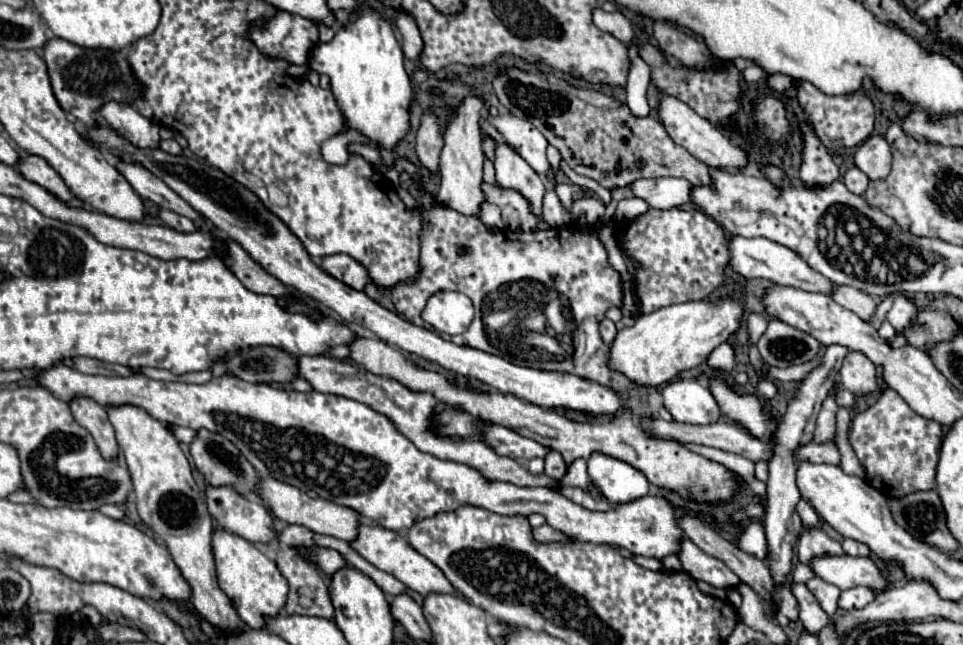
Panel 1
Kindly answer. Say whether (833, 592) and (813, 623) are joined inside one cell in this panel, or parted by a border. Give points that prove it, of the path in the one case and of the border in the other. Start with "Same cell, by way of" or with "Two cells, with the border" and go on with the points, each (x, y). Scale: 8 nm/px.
Two cells, with the border (806, 583), (807, 588), (813, 593), (813, 596), (817, 598), (817, 600), (819, 601), (821, 608), (823, 608), (823, 610), (830, 617)

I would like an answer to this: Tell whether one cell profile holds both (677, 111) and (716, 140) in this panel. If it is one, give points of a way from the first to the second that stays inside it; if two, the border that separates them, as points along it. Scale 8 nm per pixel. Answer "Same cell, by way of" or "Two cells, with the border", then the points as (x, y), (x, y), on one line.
Same cell, by way of (696, 124)

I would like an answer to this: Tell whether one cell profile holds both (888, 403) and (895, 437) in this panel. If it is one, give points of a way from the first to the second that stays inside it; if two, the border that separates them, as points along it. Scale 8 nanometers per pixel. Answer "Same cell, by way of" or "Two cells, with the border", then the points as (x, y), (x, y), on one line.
Same cell, by way of (891, 437)

